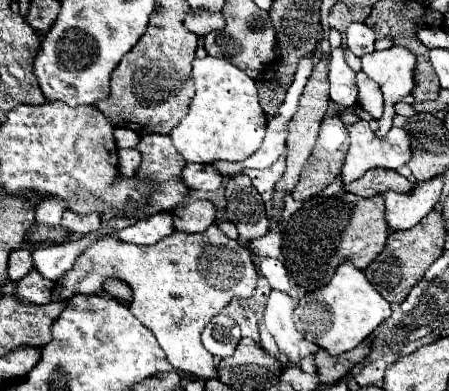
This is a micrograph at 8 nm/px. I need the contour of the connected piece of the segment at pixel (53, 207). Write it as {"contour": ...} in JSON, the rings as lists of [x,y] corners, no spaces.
{"contour":[[[46,198],[46,202],[42,202],[42,206],[38,206],[38,210],[36,210],[36,222],[48,224],[50,228],[54,228],[60,224],[64,210],[66,210],[66,206],[62,206],[62,202],[54,202],[52,198]]]}

